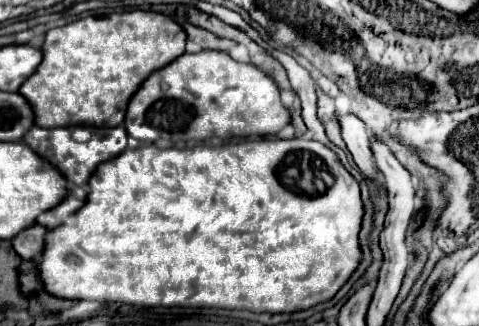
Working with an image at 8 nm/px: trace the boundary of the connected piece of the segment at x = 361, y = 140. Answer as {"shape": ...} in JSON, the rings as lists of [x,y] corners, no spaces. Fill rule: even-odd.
{"shape":[[[337,111],[337,121],[341,125],[341,133],[343,133],[343,141],[347,143],[347,149],[351,151],[355,163],[359,165],[359,169],[363,171],[363,175],[377,179],[377,167],[373,163],[373,155],[369,149],[369,131],[367,125],[353,113],[341,113]]]}

